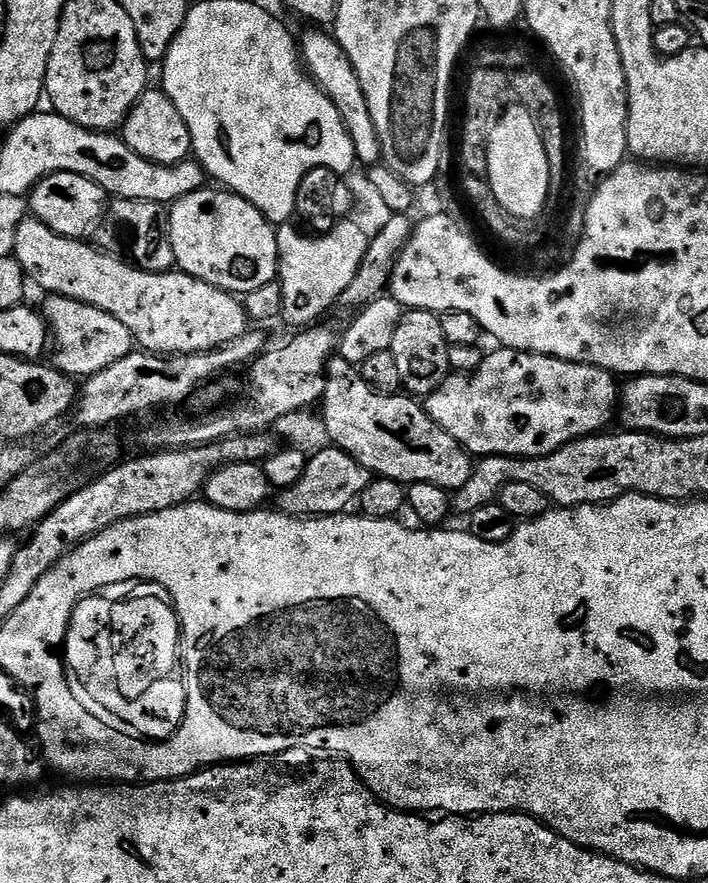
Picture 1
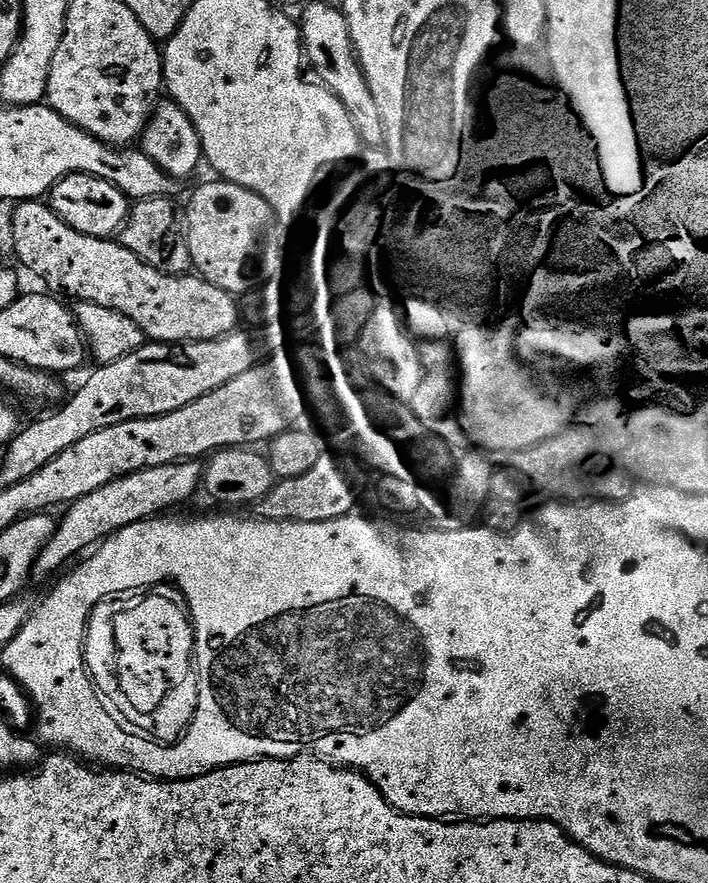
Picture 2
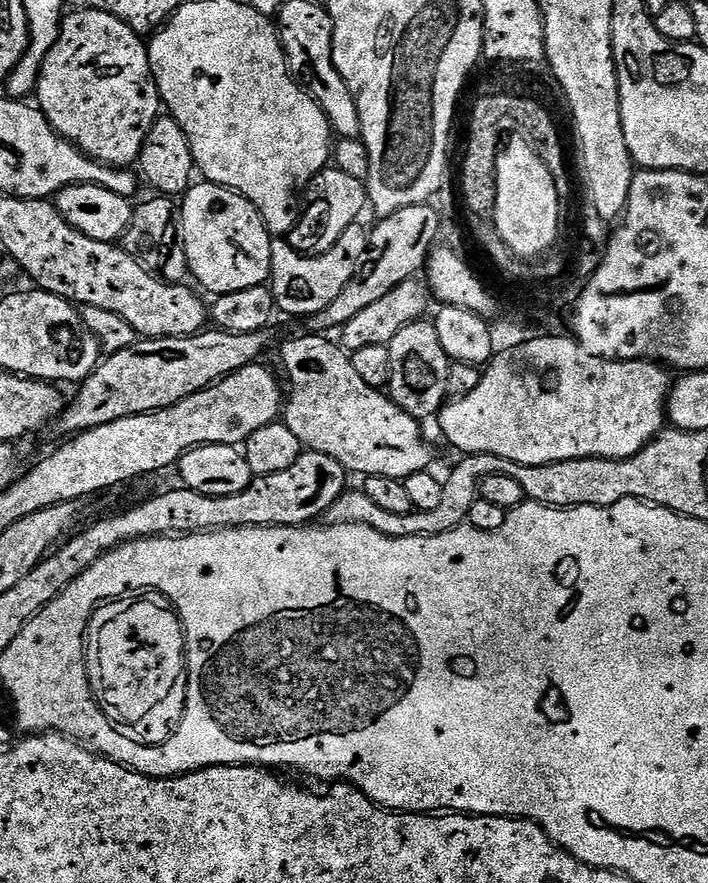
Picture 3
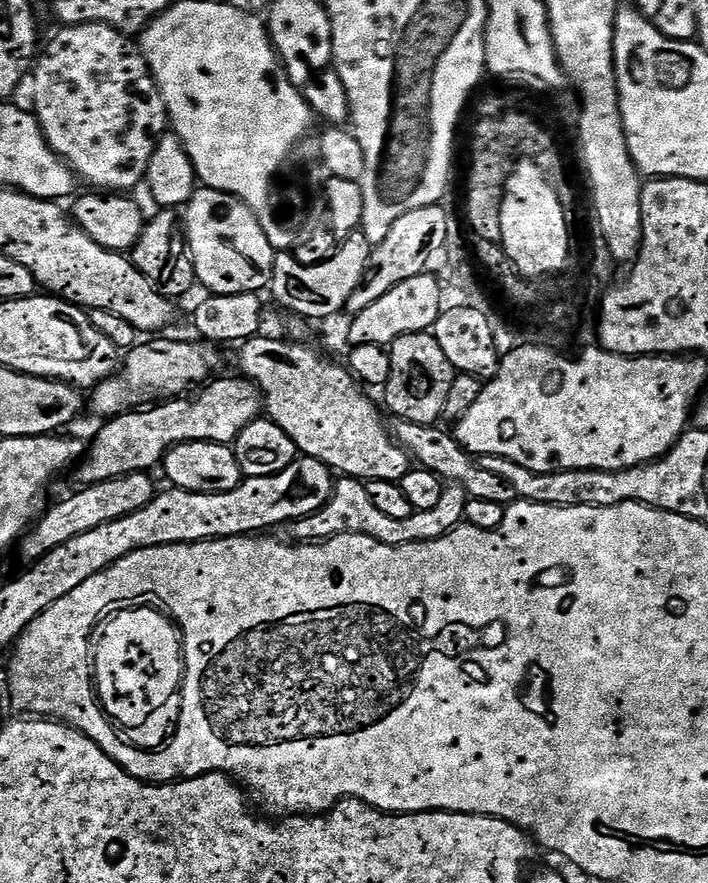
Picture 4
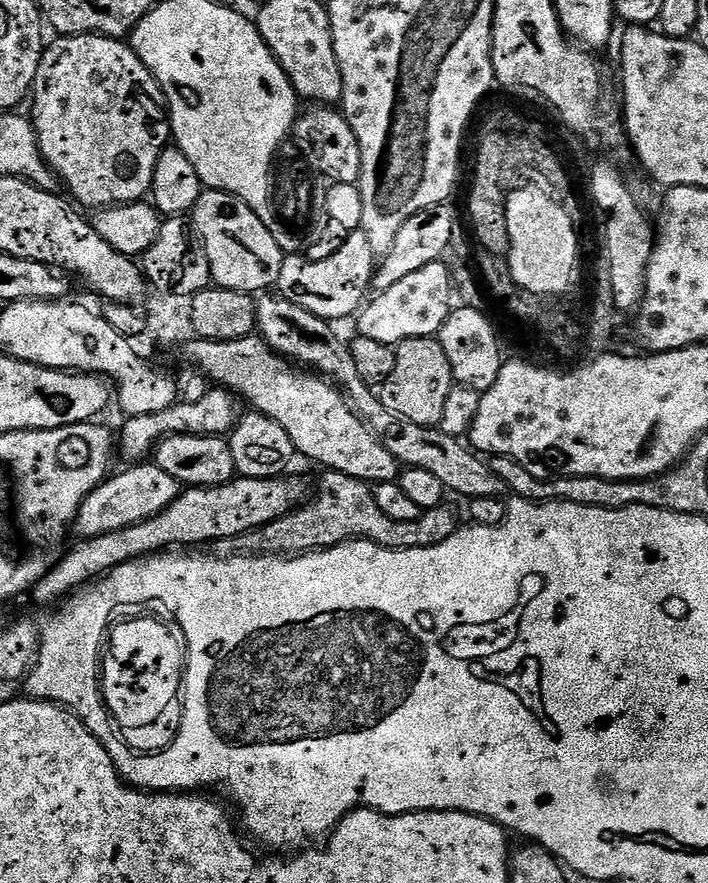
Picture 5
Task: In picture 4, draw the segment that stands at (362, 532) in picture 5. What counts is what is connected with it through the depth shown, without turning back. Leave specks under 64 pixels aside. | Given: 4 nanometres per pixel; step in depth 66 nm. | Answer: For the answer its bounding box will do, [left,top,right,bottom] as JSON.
[287,478,470,546]

